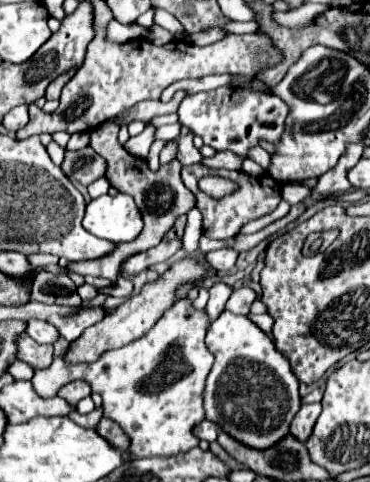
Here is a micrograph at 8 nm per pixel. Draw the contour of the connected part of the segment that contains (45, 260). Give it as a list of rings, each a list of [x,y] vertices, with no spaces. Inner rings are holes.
[[[32,253],[32,255],[28,255],[28,263],[32,265],[32,267],[36,267],[36,265],[56,265],[59,261],[58,257],[54,257],[54,255],[48,255],[48,253]]]

